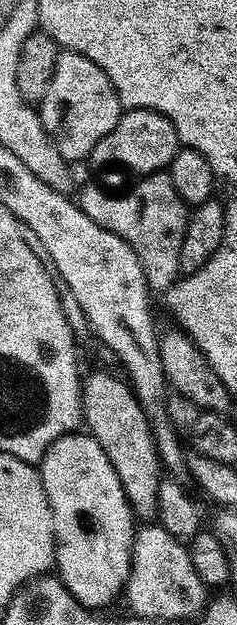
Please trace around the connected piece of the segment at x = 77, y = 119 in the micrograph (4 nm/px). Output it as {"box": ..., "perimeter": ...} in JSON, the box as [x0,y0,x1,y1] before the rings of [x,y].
{"box":[39,50,123,164],"perimeter":[[[65,50],[58,53],[55,76],[51,76],[51,84],[47,84],[47,92],[40,100],[39,113],[43,128],[49,133],[59,156],[67,163],[76,164],[84,163],[95,144],[115,128],[123,107],[116,88],[99,64],[73,50]]]}

